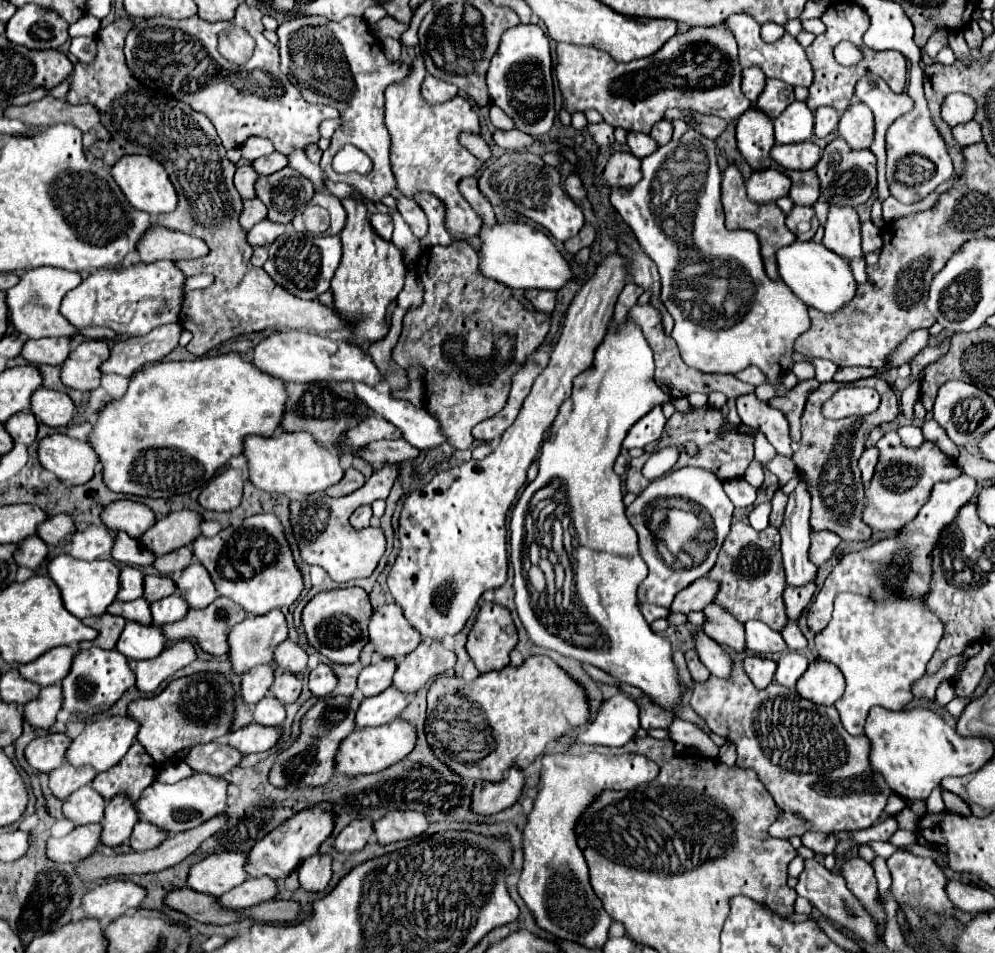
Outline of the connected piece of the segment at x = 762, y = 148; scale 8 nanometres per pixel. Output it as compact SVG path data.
M756 106L748 108L736 120L736 140L738 150L754 170L776 168L776 162L770 156L774 146L774 124L766 112Z

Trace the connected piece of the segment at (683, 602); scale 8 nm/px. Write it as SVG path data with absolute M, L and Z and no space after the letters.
M708 578L696 580L694 584L690 584L688 588L676 594L674 602L670 604L670 612L688 614L692 610L702 610L704 606L708 606L714 600L716 592L718 592L718 584L714 584L712 580Z

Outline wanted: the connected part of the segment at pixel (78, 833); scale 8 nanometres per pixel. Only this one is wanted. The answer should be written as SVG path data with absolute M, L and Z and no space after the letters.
M86 824L82 828L74 828L64 838L48 838L46 856L52 862L78 862L94 852L98 846L100 824Z

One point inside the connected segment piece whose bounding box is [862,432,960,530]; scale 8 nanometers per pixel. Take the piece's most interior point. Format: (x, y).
(904, 477)

